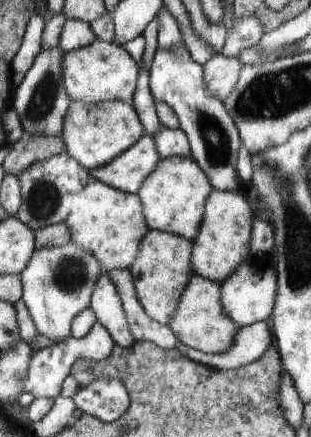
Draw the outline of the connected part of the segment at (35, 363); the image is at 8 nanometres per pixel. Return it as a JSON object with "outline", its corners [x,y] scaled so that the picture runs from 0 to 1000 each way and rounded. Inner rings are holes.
{"outline":[[[309,737],[289,757],[260,773],[225,769],[209,783],[167,787],[154,794],[106,799],[96,815],[93,838],[84,847],[84,863],[71,879],[77,899],[93,899],[113,911],[148,911],[177,915],[193,906],[193,886],[212,860],[228,854],[228,840],[251,819],[277,819],[302,826],[328,826],[354,812],[370,792],[347,755],[322,739]]]}

